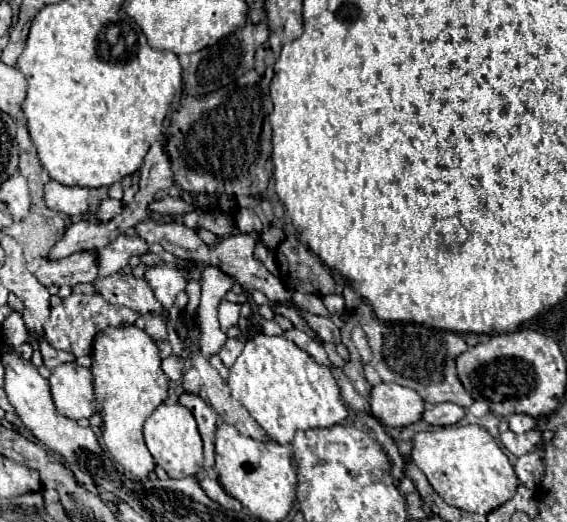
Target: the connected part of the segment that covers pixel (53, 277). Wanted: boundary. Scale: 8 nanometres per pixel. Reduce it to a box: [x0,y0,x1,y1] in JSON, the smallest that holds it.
[35,252,95,286]

